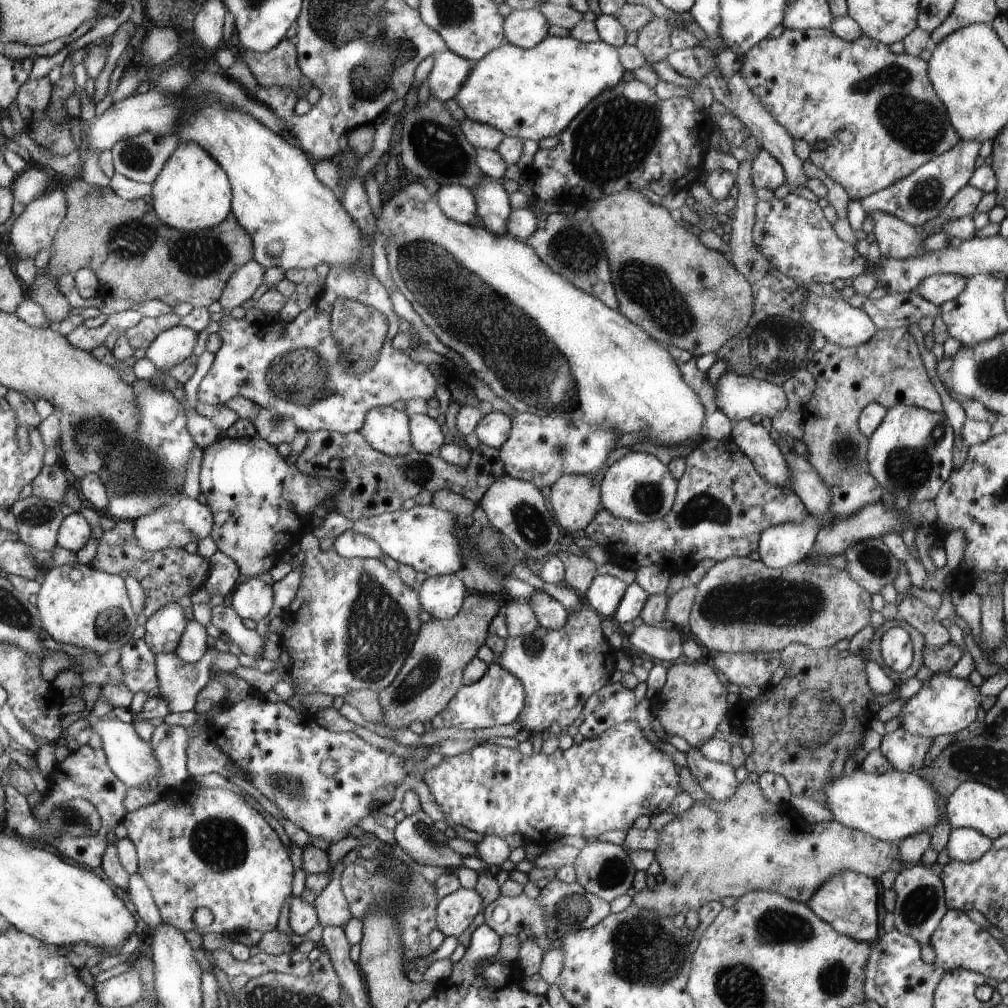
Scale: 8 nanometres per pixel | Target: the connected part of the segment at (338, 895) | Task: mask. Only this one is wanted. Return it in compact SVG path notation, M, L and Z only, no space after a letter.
M342 859L338 861L333 870L333 879L315 900L317 921L322 927L325 925L342 927L353 917L341 889L340 880L344 871L341 861Z

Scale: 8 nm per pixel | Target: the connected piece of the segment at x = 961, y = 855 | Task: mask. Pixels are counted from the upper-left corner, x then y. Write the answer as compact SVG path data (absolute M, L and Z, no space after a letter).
M966 827L952 829L946 845L952 861L971 863L991 849L993 840Z

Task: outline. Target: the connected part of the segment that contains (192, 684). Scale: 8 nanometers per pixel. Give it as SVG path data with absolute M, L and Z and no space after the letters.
M209 648L194 664L180 660L175 652L154 655L160 697L165 700L170 713L194 711L196 696L210 682L211 665L220 653Z

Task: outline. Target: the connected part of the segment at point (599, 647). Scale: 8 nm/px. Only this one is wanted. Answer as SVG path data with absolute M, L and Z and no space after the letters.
M582 599L578 610L575 612L568 617L565 625L556 630L538 626L530 634L518 635L517 637L508 636L505 642L505 651L496 661L502 668L519 677L523 683L527 695L526 710L522 712L522 715L516 721L521 720L524 722L521 730L529 732L528 739L531 742L538 734L548 731L554 722L559 722L563 729L576 722L576 718L580 716L587 704L587 700L608 683L611 674L616 670L616 658L621 655L621 652L615 649L602 633L600 623L603 619L595 609Z

